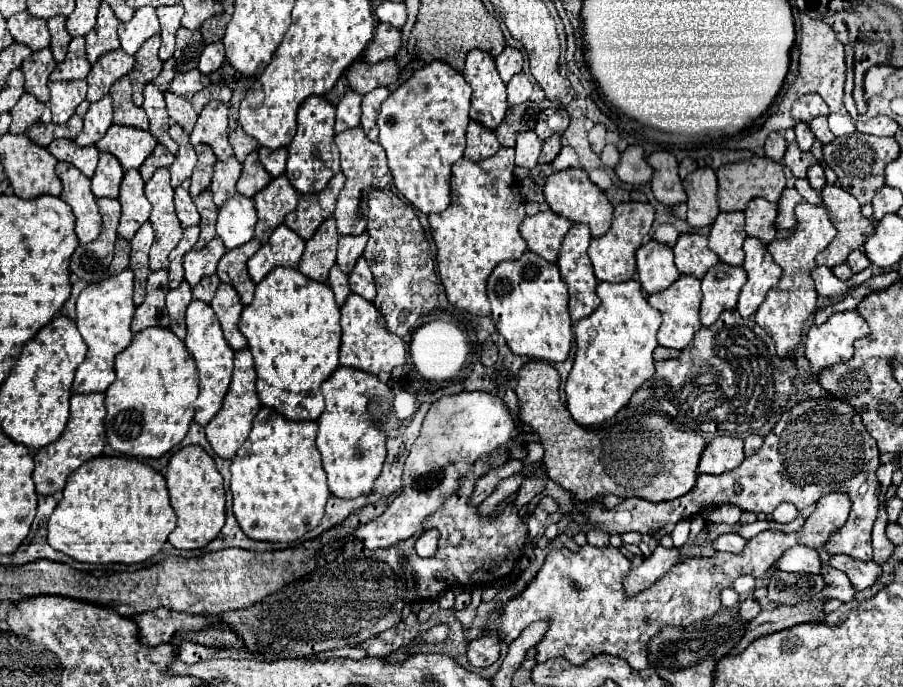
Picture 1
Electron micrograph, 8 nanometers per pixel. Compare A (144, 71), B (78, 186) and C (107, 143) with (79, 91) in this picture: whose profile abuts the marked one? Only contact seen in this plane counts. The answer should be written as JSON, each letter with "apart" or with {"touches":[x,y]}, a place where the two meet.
{"A":"apart","B":"apart","C":"apart"}

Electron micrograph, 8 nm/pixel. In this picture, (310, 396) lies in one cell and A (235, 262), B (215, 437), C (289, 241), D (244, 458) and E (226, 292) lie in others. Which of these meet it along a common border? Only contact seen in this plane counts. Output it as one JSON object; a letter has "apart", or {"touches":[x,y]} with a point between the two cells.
{"A":{"touches":[253,297]},"B":{"touches":[255,375]},"C":{"touches":[273,269]},"D":{"touches":[286,416]},"E":{"touches":[240,329]}}

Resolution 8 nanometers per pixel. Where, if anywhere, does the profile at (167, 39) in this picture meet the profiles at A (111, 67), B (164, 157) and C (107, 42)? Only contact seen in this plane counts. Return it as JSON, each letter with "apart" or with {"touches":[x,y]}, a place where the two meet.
{"A":"apart","B":"apart","C":"apart"}

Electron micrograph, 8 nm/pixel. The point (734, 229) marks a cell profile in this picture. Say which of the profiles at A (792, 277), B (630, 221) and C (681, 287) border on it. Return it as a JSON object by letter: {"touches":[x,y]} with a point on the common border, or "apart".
{"A":"apart","B":"apart","C":"apart"}

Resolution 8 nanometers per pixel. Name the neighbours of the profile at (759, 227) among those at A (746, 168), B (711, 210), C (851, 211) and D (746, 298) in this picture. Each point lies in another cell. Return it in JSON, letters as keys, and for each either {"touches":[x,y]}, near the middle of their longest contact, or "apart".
{"A":{"touches":[760,197]},"B":"apart","C":"apart","D":{"touches":[758,239]}}

